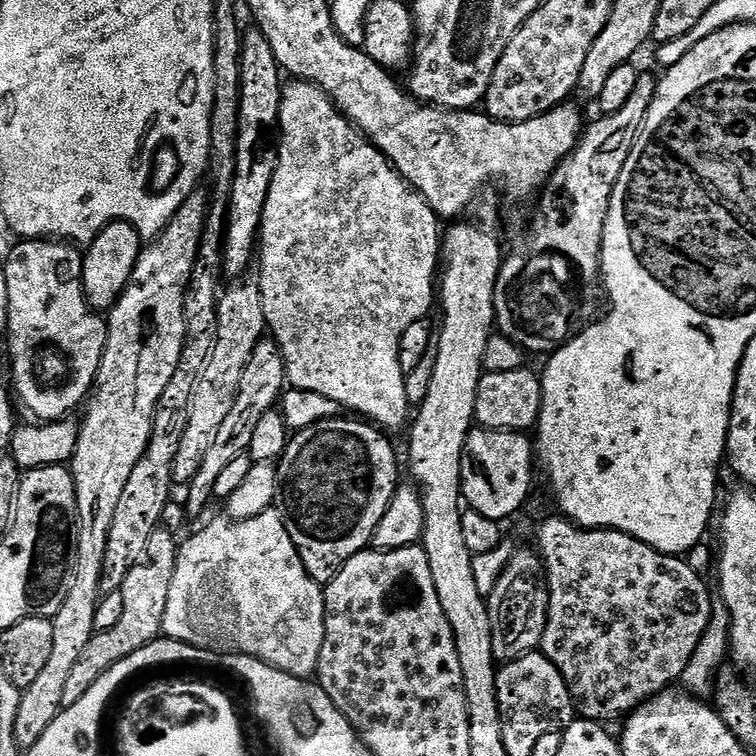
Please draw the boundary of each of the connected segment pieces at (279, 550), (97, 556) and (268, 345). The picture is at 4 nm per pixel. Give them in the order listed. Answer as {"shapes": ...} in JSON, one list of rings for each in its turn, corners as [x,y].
{"shapes":[[[[275,507],[267,508],[262,514],[245,520],[212,520],[201,532],[196,532],[188,541],[179,545],[177,562],[174,566],[173,581],[170,582],[169,596],[166,598],[166,610],[164,614],[163,635],[170,640],[186,642],[190,646],[198,646],[207,652],[241,652],[247,656],[258,658],[278,670],[282,670],[291,676],[303,676],[312,678],[316,675],[318,658],[322,654],[322,642],[326,638],[326,622],[324,621],[324,588],[317,584],[314,578],[306,570],[294,542],[284,525],[284,519],[280,517]]],[[[204,190],[192,192],[190,198],[186,198],[182,206],[178,206],[178,212],[174,214],[174,218],[170,218],[170,222],[162,229],[159,236],[143,245],[128,285],[111,311],[107,313],[106,346],[90,399],[83,409],[84,420],[82,419],[80,424],[80,432],[76,436],[74,454],[70,461],[70,471],[76,491],[76,547],[72,558],[72,581],[68,583],[66,602],[62,602],[58,614],[51,617],[54,626],[54,647],[50,649],[50,659],[46,661],[46,667],[39,672],[37,680],[29,688],[23,689],[20,694],[20,705],[12,731],[17,749],[33,748],[38,738],[46,734],[50,722],[54,722],[54,718],[62,711],[62,693],[66,687],[66,678],[78,663],[78,654],[82,654],[86,642],[90,642],[90,638],[96,632],[94,614],[98,610],[102,595],[100,578],[102,558],[105,557],[106,552],[106,538],[110,536],[110,525],[114,522],[114,513],[118,501],[122,498],[122,489],[126,487],[130,473],[134,471],[134,466],[138,466],[138,458],[142,458],[150,440],[158,398],[162,398],[162,390],[166,390],[170,378],[174,378],[174,370],[178,370],[178,362],[182,358],[186,338],[184,299],[194,270],[194,262],[198,258],[198,246],[202,242],[202,230],[206,224],[209,207],[210,196]]],[[[271,338],[260,340],[258,346],[254,346],[254,354],[250,354],[250,362],[246,362],[246,370],[242,374],[242,382],[234,398],[234,407],[230,409],[230,414],[226,414],[222,426],[218,426],[218,438],[214,438],[214,446],[210,446],[202,467],[198,469],[198,474],[194,474],[192,481],[186,485],[188,492],[186,507],[189,517],[202,515],[204,507],[210,502],[213,503],[214,481],[220,477],[223,468],[229,462],[234,462],[234,458],[247,453],[250,438],[254,438],[254,429],[258,427],[262,414],[273,411],[277,407],[285,391],[287,379],[282,350],[276,341]]]]}

